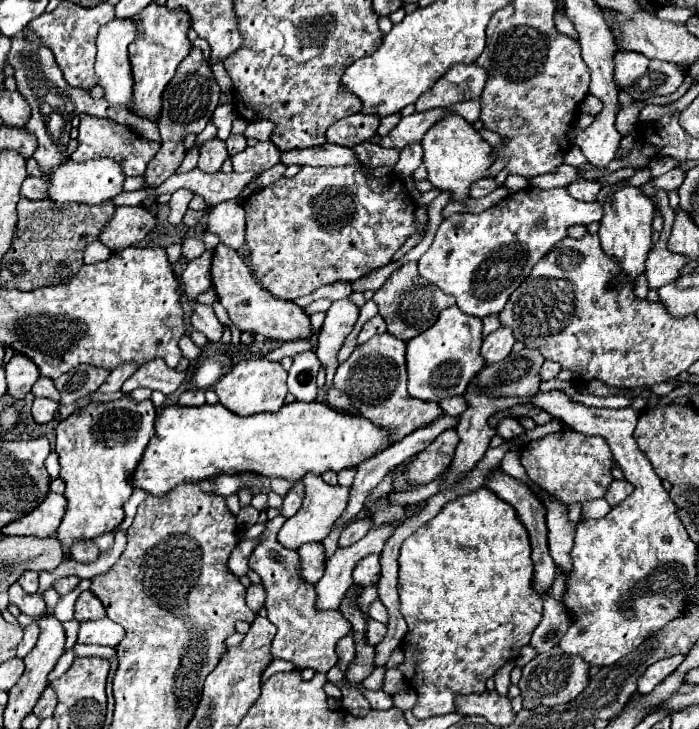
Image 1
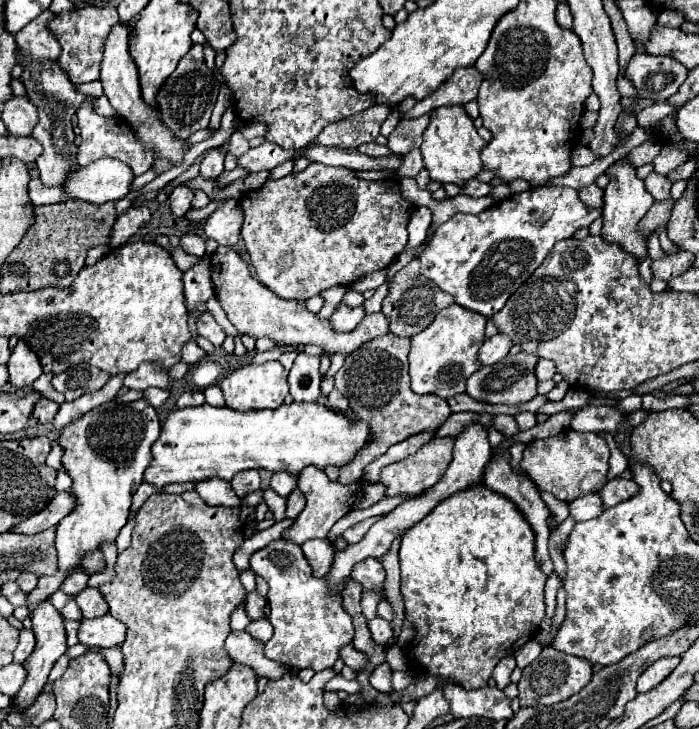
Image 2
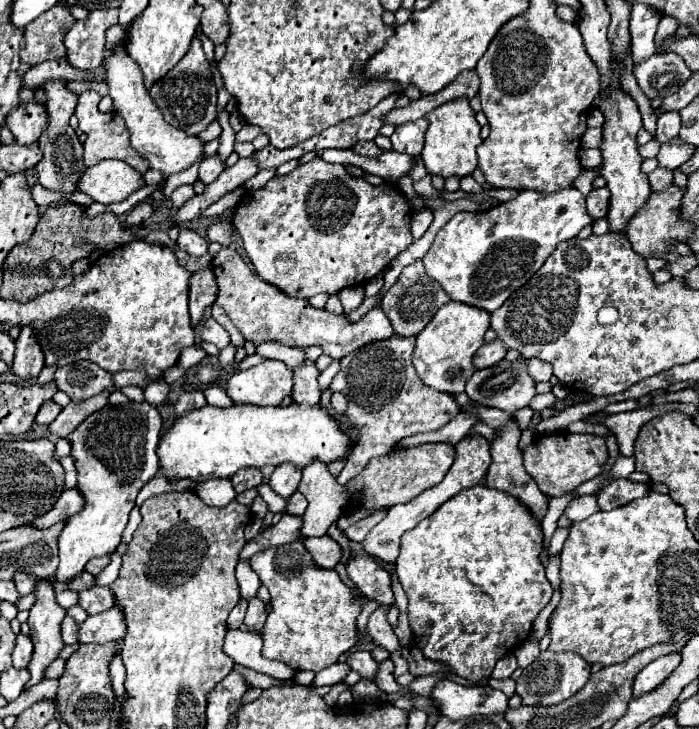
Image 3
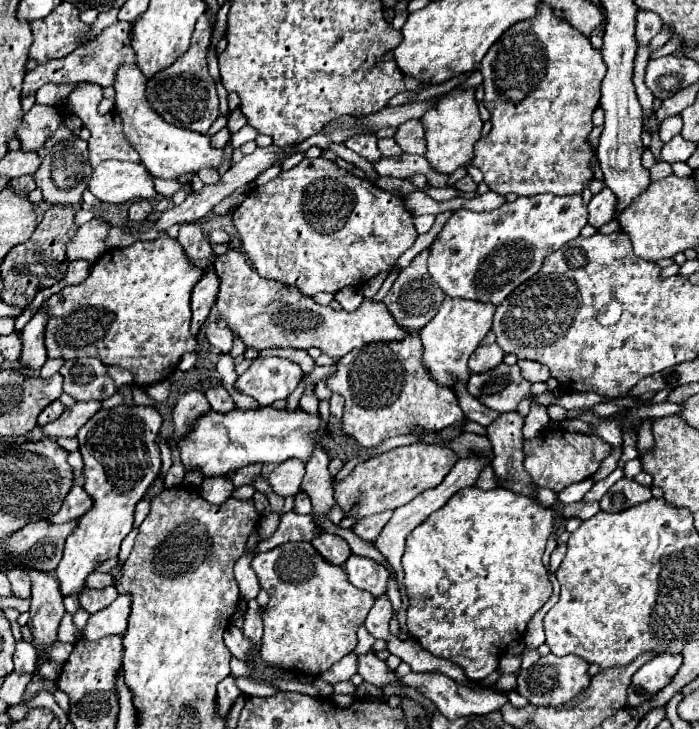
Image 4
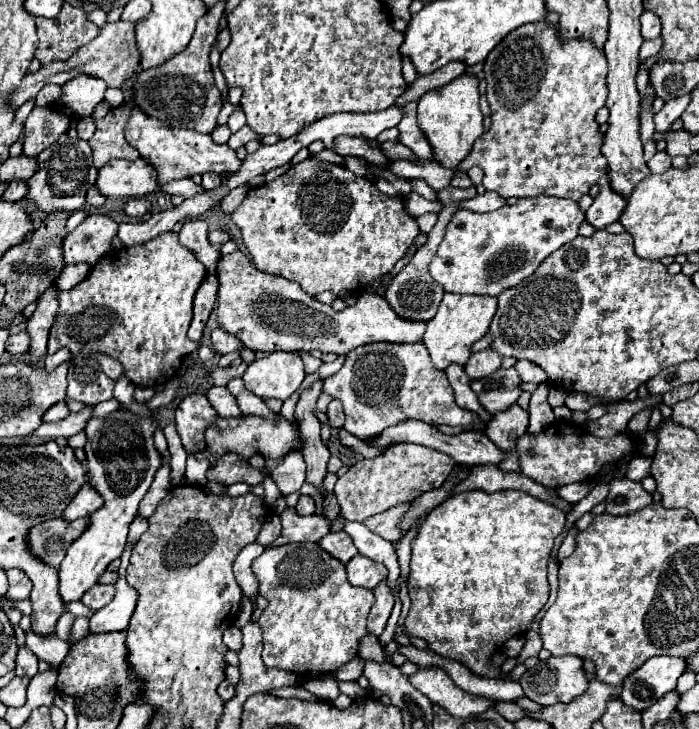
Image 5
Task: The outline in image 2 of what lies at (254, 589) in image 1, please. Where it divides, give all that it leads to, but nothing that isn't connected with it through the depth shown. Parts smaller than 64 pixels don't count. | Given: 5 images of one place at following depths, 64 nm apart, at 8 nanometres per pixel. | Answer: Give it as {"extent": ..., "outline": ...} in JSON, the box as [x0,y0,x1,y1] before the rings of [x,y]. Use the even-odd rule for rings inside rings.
{"extent":[246,590,266,620],"outline":[[[256,590],[248,594],[248,598],[246,598],[246,614],[248,614],[250,620],[264,618],[264,606],[266,606],[264,596],[260,596]]]}

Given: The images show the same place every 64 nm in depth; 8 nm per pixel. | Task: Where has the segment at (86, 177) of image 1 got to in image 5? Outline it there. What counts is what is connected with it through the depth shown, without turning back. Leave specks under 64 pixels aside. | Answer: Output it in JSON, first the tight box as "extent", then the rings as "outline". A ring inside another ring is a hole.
{"extent":[96,158,156,200],"outline":[[[142,158],[130,160],[110,160],[98,170],[96,188],[102,196],[124,200],[140,198],[156,190],[156,172]]]}

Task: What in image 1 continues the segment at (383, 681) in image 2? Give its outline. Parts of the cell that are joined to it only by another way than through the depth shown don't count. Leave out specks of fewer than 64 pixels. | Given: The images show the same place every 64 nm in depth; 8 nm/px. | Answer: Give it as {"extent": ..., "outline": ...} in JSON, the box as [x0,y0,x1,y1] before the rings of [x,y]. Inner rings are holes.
{"extent":[362,668,386,690],"outline":[[[378,668],[378,670],[374,670],[374,672],[362,682],[362,686],[364,686],[366,690],[380,690],[380,686],[382,686],[382,678],[384,678],[384,672],[386,672],[386,668]]]}

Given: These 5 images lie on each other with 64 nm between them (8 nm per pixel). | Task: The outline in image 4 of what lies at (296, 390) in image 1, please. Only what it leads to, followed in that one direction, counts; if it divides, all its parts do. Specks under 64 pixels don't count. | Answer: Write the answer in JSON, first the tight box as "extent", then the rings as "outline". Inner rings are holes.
{"extent":[300,384,318,414],"outline":[[[308,384],[306,390],[302,392],[302,396],[300,396],[300,408],[306,410],[306,412],[310,412],[310,414],[318,412],[318,398],[314,394],[314,386],[312,384]]]}

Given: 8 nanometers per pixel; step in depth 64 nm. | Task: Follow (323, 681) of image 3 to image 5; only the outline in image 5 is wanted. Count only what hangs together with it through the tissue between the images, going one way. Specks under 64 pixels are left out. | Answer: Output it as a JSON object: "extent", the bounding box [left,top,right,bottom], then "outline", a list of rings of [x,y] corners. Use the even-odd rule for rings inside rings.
{"extent":[332,656,364,680],"outline":[[[354,656],[350,662],[336,670],[332,676],[336,680],[356,680],[358,676],[362,676],[362,668],[364,668],[364,660],[360,656]]]}

